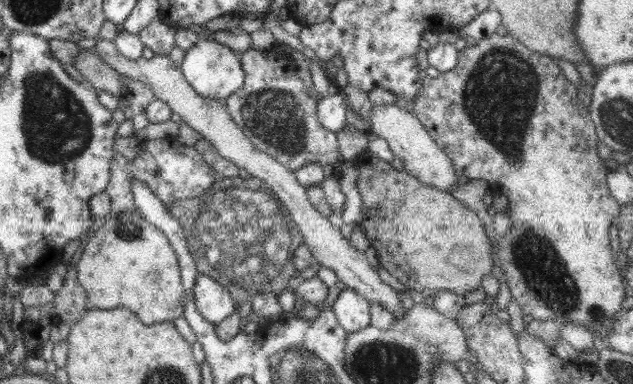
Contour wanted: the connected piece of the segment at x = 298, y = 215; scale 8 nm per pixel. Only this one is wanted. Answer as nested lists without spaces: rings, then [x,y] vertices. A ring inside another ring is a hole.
[[[100,38],[96,41],[92,51],[120,74],[147,84],[156,99],[165,102],[174,113],[180,115],[182,122],[209,141],[223,158],[239,167],[243,176],[259,178],[260,181],[266,183],[267,187],[276,193],[274,197],[287,208],[291,219],[298,225],[299,233],[305,240],[304,245],[309,249],[313,259],[321,266],[334,270],[338,281],[365,296],[369,302],[378,301],[383,304],[393,314],[394,319],[401,319],[408,312],[408,308],[402,303],[405,297],[390,288],[368,263],[365,254],[356,250],[354,246],[350,246],[349,241],[340,233],[340,229],[332,225],[328,217],[322,216],[322,213],[314,208],[307,197],[306,187],[298,183],[293,172],[282,166],[272,156],[257,150],[246,138],[245,133],[232,121],[224,101],[200,96],[184,78],[181,67],[176,65],[168,54],[160,52],[152,59],[140,57],[138,60],[130,60],[120,54],[114,41]]]

